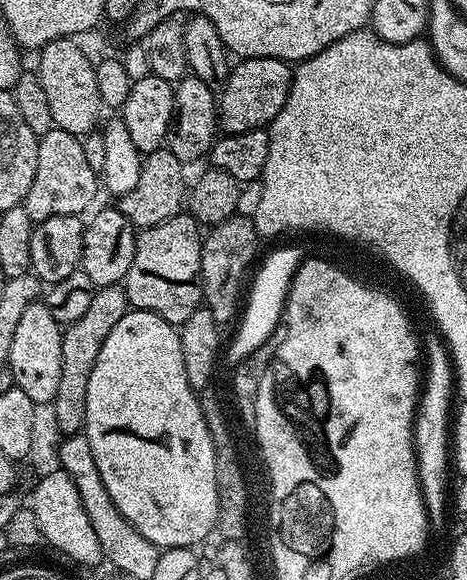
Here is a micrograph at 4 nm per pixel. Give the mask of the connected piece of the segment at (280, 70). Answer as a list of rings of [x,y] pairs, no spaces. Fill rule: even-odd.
[[[245,58],[236,61],[217,98],[217,122],[222,133],[240,134],[270,127],[277,112],[285,108],[292,73],[292,67],[280,58]]]

